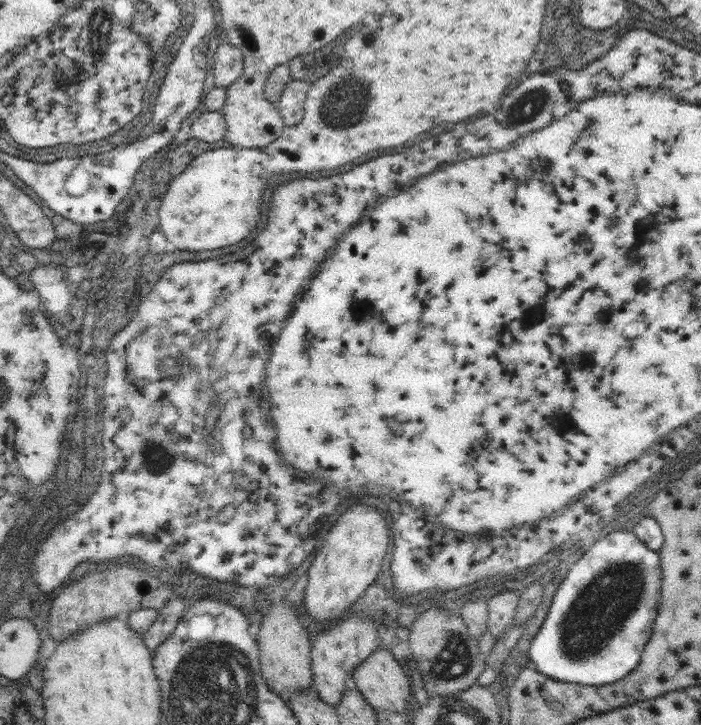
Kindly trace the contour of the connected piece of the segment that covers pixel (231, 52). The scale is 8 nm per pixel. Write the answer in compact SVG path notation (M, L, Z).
M219 42L217 52L213 54L213 82L215 88L227 88L235 80L241 78L243 74L243 54L239 48Z

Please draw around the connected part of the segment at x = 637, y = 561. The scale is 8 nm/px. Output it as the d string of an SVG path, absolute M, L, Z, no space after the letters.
M617 530L609 538L601 538L593 550L581 554L577 562L569 566L569 572L553 596L551 608L529 646L529 658L539 672L557 680L573 684L603 686L613 684L627 676L641 660L643 648L651 636L653 620L657 616L657 602L661 598L661 564L657 552L645 548L645 544L631 530Z

